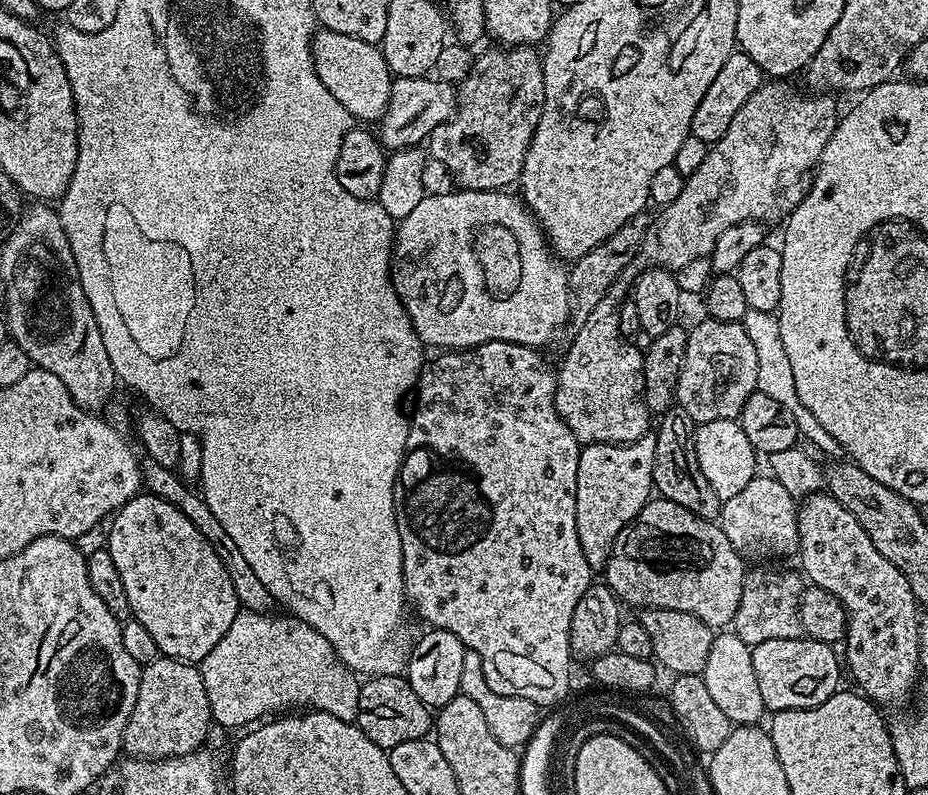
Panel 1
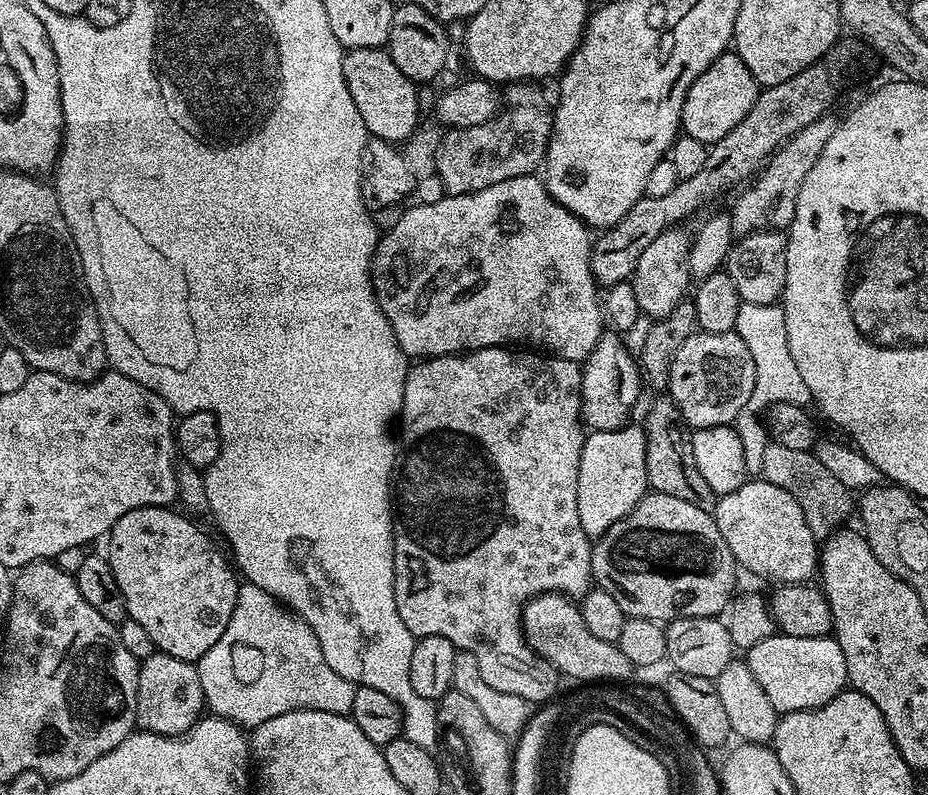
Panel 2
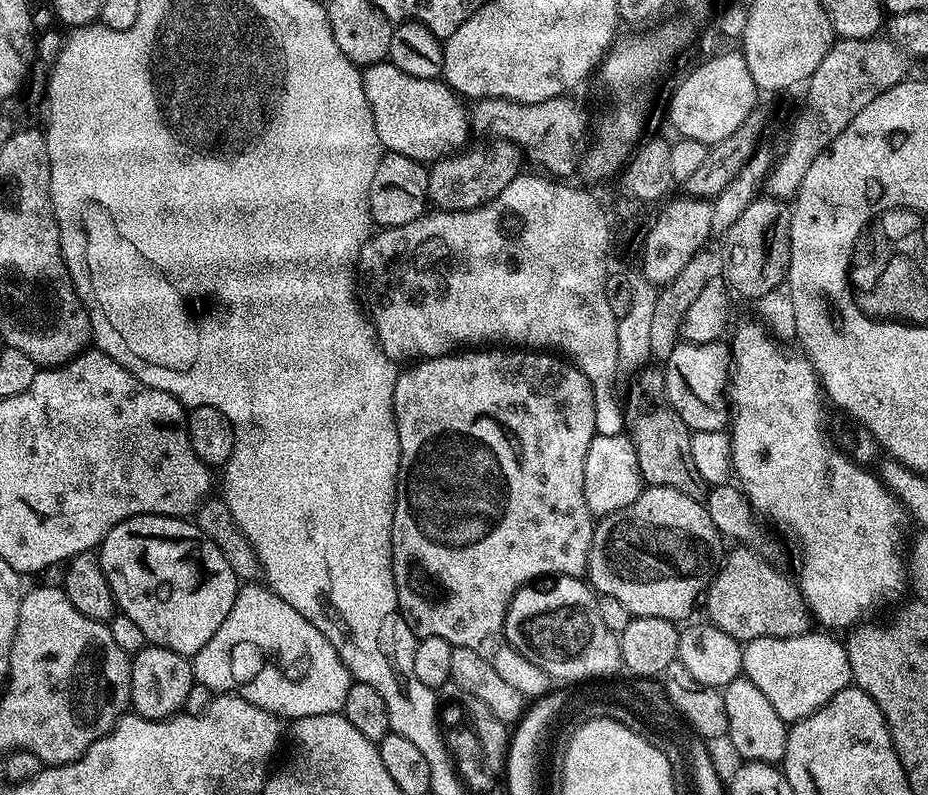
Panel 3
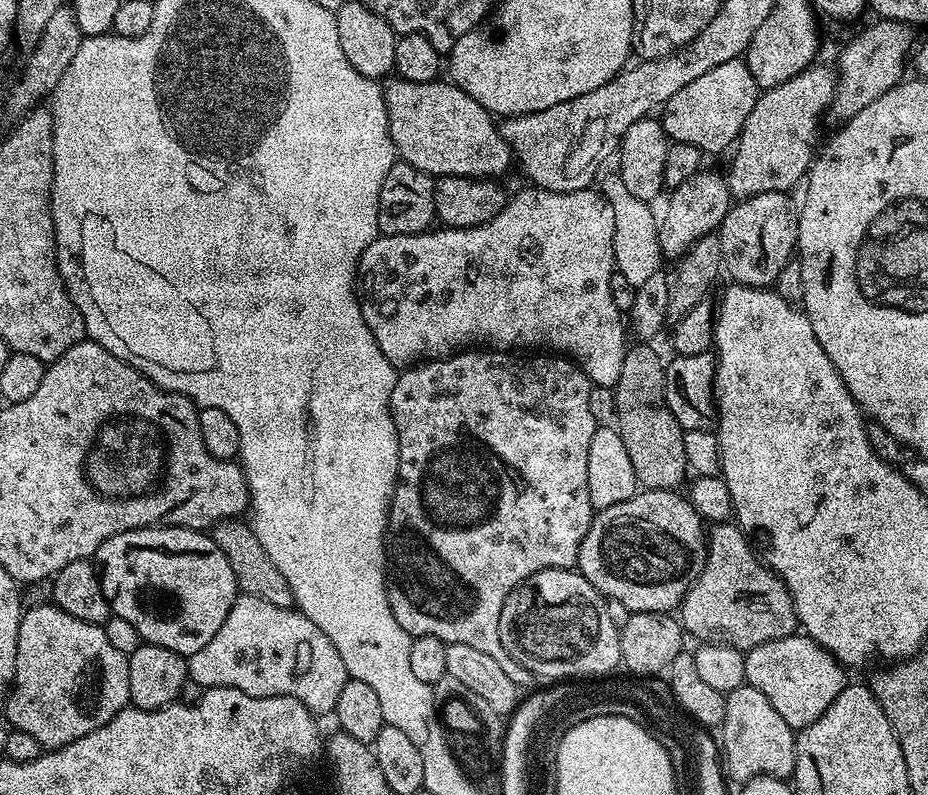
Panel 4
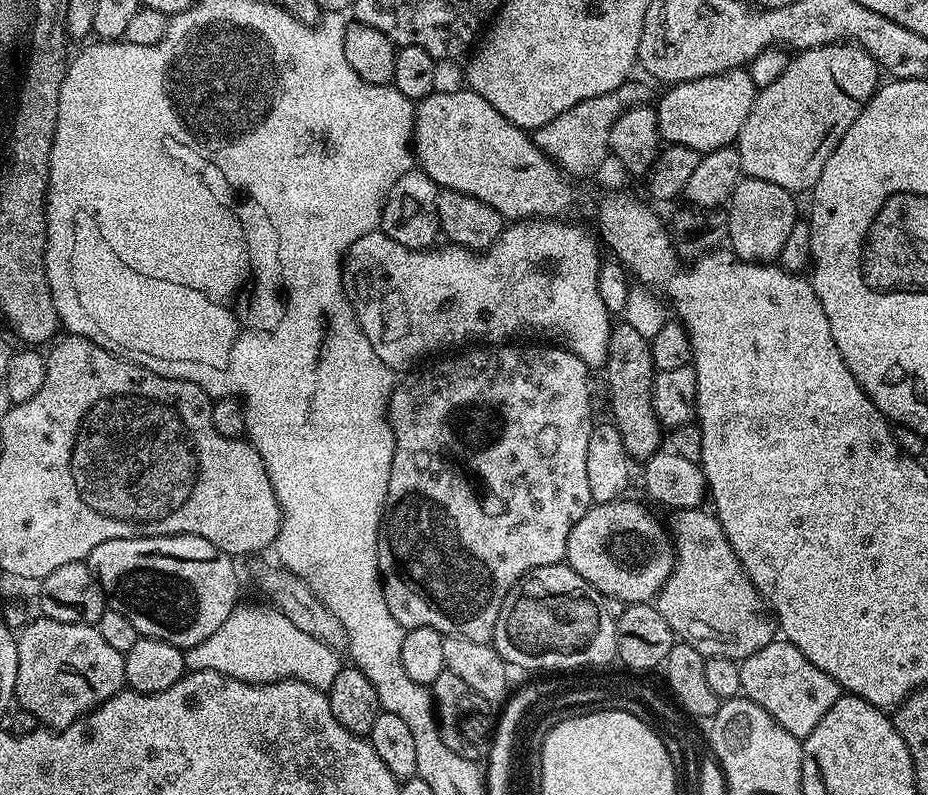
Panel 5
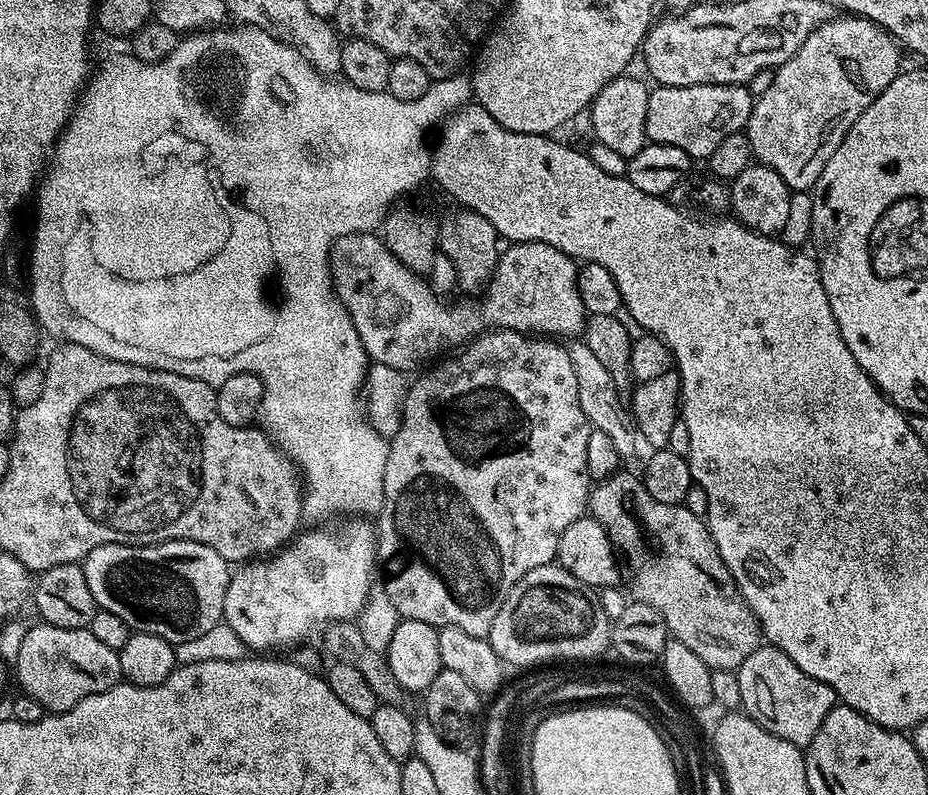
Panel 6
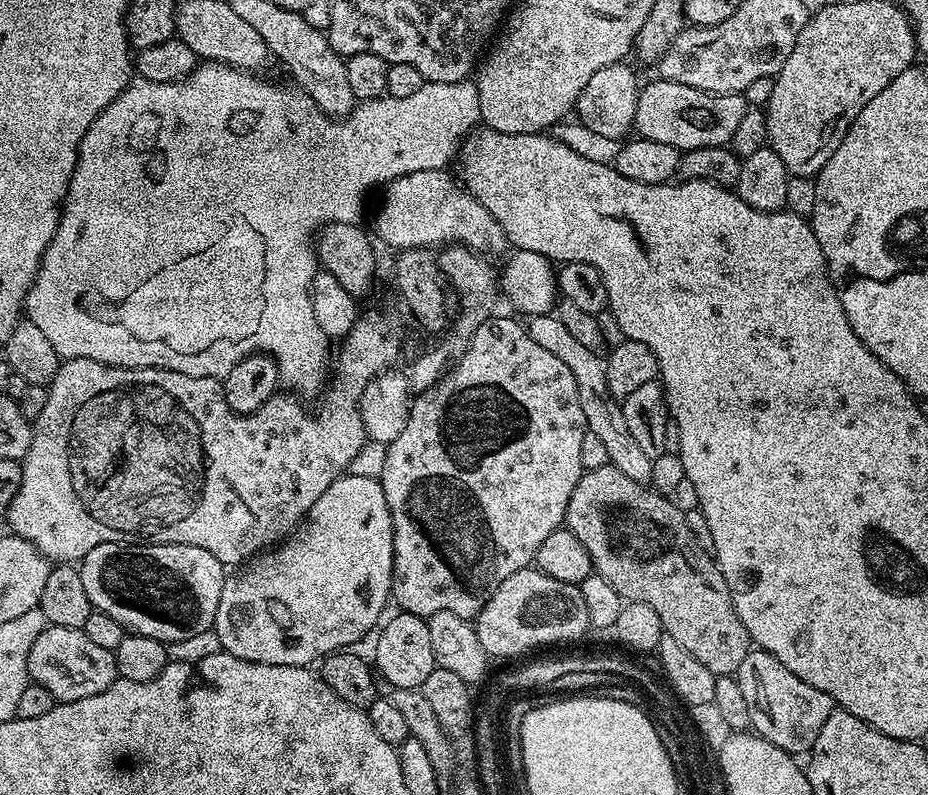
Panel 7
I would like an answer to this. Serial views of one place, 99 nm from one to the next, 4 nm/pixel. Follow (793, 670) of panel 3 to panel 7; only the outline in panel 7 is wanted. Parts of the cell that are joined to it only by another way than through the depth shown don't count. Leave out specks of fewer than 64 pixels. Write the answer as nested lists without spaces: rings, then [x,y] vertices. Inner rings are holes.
[[[759,650],[748,651],[746,658],[742,658],[742,666],[734,675],[738,686],[742,686],[752,719],[751,727],[756,735],[793,754],[811,753],[826,718],[830,718],[834,711],[830,694],[810,686],[810,682],[802,682],[802,678],[786,670],[786,666],[782,666],[774,654]]]

